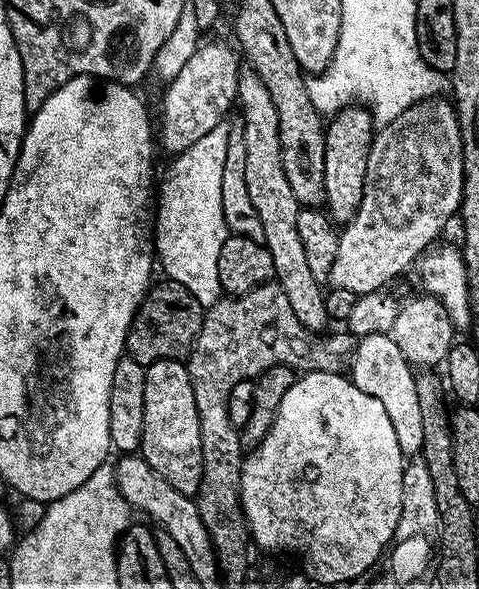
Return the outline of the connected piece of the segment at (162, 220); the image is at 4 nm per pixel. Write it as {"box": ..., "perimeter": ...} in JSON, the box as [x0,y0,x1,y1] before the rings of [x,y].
{"box":[154,122,229,309],"perimeter":[[[222,122],[215,125],[214,129],[210,130],[210,133],[205,134],[199,138],[198,141],[194,142],[184,152],[175,156],[175,161],[169,175],[168,180],[164,184],[159,184],[158,187],[158,206],[154,211],[154,251],[158,256],[158,263],[164,266],[164,271],[171,282],[177,283],[178,285],[186,285],[186,289],[190,289],[190,293],[194,293],[194,301],[198,301],[206,309],[212,307],[217,301],[222,298],[222,292],[220,289],[220,282],[218,281],[218,253],[222,253],[222,245],[229,237],[229,229],[226,225],[226,217],[222,213],[222,168],[226,166],[226,145],[228,144],[228,129],[229,124]]]}

